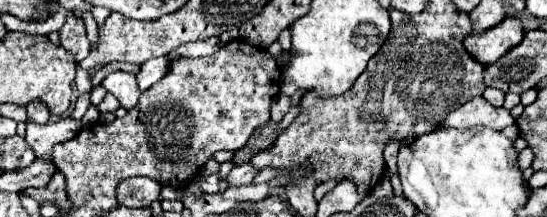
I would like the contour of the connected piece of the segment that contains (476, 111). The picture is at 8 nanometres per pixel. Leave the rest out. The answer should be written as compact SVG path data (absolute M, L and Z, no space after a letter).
M473 98L467 104L463 104L461 108L457 108L453 114L449 114L445 118L445 122L441 122L441 126L451 126L451 128L473 128L473 126L487 126L493 130L503 130L511 124L515 124L511 112L507 108L497 108L493 104L489 104L485 98Z

